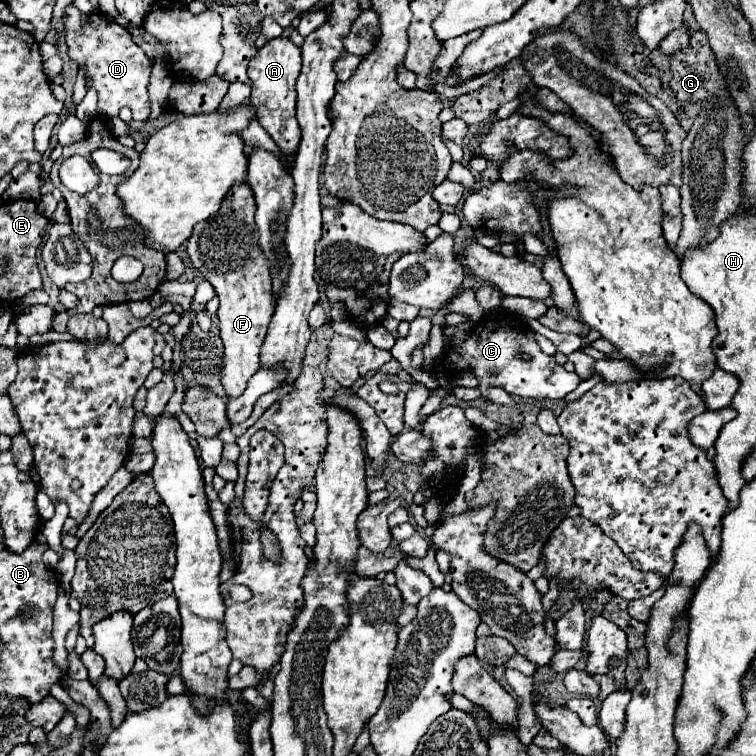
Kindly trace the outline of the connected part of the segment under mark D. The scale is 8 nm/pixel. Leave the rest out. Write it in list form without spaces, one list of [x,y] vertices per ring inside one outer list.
[[[66,6],[66,44],[68,56],[78,66],[84,64],[88,76],[92,76],[92,88],[98,90],[98,114],[104,118],[114,116],[114,100],[116,108],[128,106],[132,116],[150,116],[150,98],[148,98],[148,82],[152,62],[144,54],[144,50],[132,40],[132,34],[110,22],[104,14],[82,14],[76,6]]]

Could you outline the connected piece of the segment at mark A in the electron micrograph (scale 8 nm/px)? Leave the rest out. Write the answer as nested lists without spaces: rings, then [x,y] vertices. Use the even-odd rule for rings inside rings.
[[[272,38],[272,42],[258,48],[256,56],[248,66],[248,76],[252,80],[252,96],[250,102],[256,106],[258,122],[268,130],[274,142],[280,146],[284,154],[294,154],[300,142],[300,126],[296,120],[296,78],[300,74],[302,58],[300,48],[292,44],[288,38]]]

